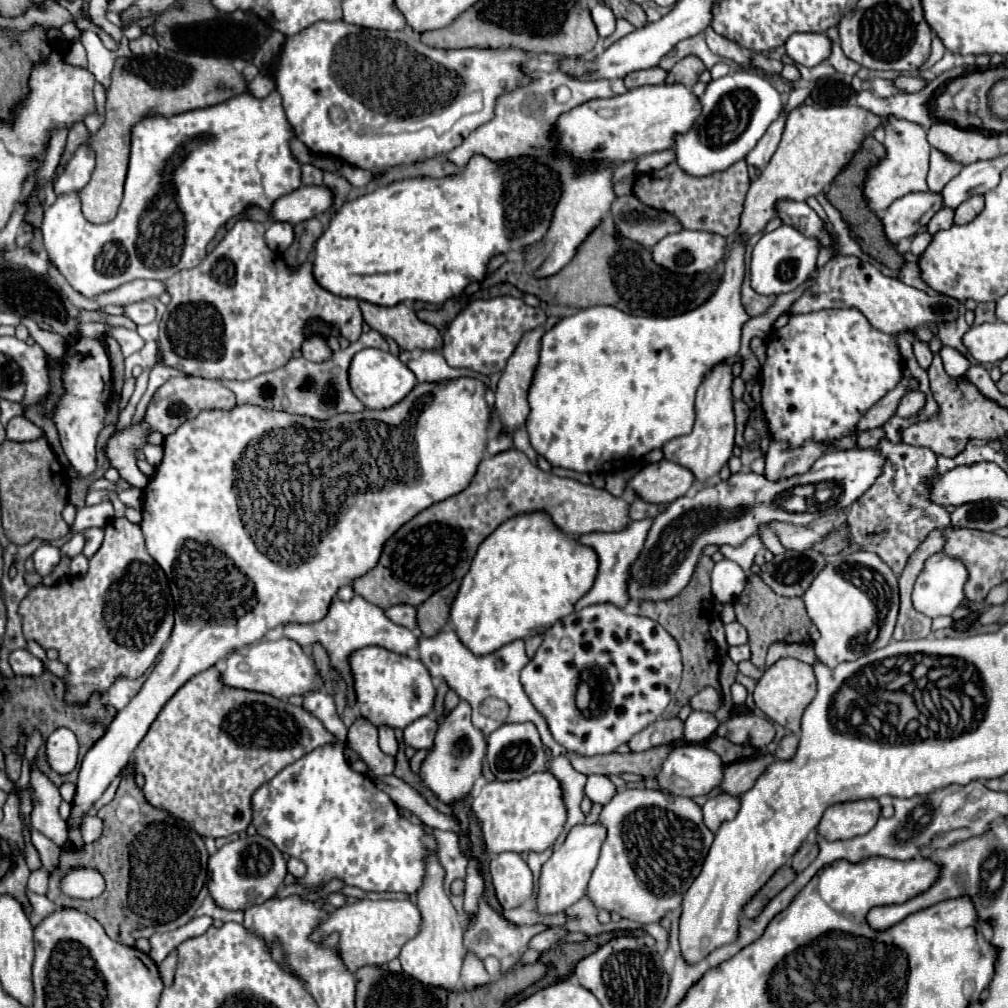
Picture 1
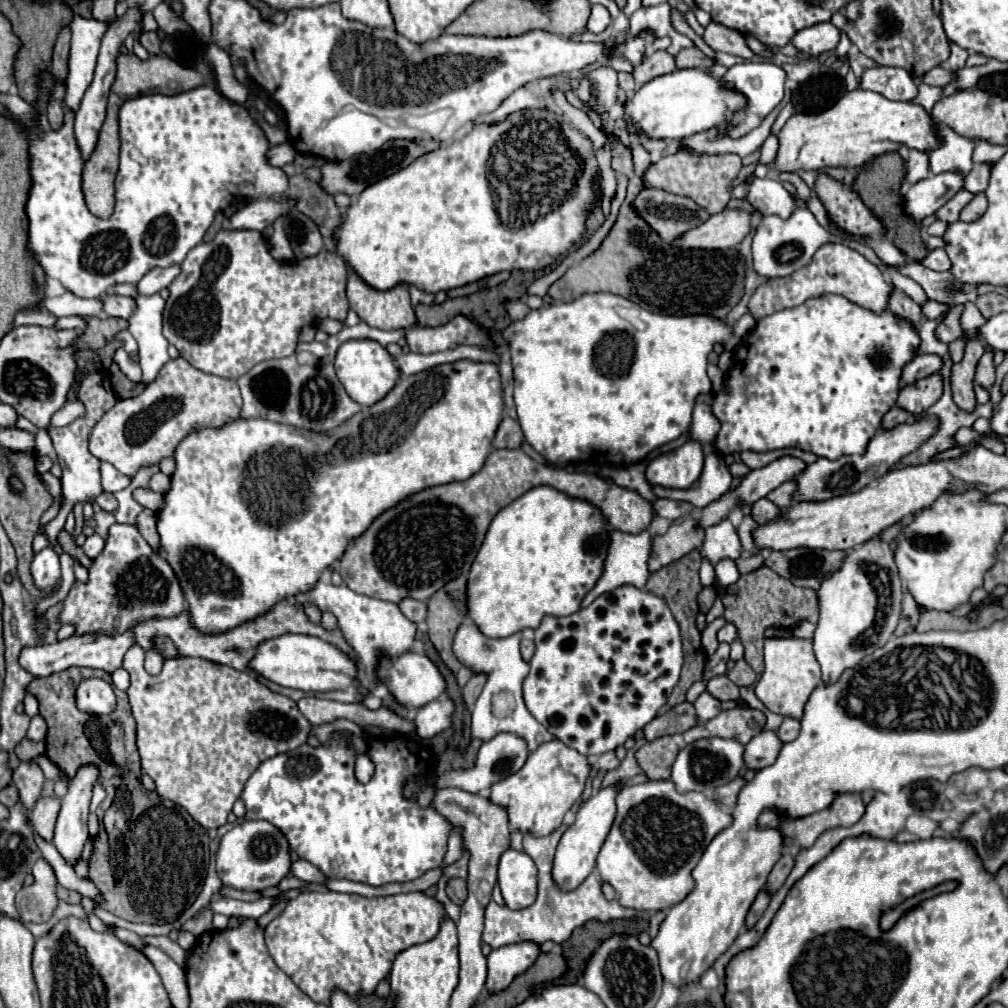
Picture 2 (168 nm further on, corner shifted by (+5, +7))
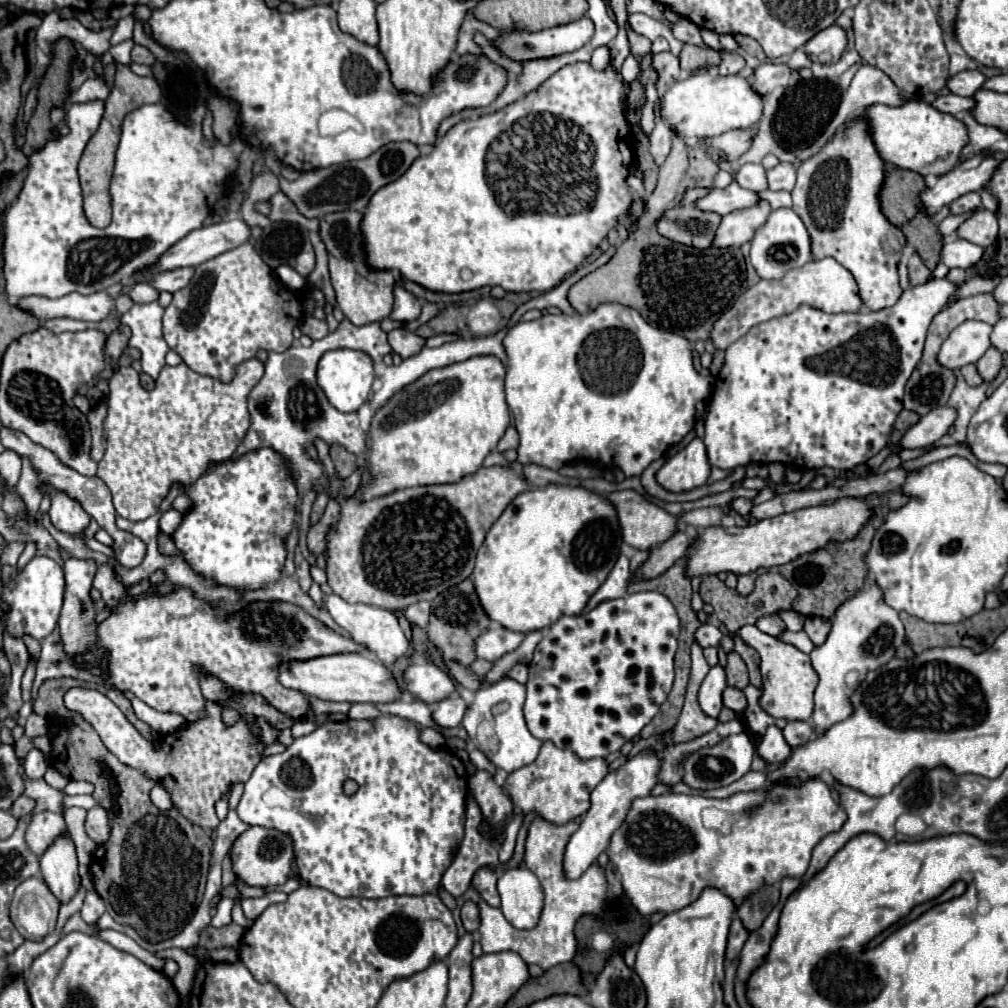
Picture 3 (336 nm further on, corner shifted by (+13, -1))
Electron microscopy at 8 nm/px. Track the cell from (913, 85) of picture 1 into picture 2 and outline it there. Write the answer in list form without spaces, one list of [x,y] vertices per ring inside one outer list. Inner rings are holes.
[[[936,66],[936,68],[932,68],[926,76],[922,76],[922,80],[924,80],[926,84],[930,84],[930,86],[946,86],[946,84],[950,84],[952,80],[956,80],[956,72],[944,70],[944,68]]]

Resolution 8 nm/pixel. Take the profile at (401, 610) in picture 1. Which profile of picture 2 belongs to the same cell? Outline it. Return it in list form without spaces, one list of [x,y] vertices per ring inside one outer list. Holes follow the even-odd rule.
[[[406,598],[398,604],[402,608],[402,614],[412,620],[412,622],[424,622],[426,620],[426,612],[428,612],[428,604],[426,602],[420,602],[420,600],[412,600],[412,598]]]

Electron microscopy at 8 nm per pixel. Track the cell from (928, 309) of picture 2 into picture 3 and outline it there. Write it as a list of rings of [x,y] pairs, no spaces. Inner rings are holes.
[[[974,276],[970,278],[966,284],[962,284],[958,288],[958,292],[954,292],[954,296],[950,296],[950,302],[966,298],[966,296],[974,296],[974,294],[982,294],[982,292],[992,292],[994,286],[1000,282],[1000,278],[984,278],[984,276]]]

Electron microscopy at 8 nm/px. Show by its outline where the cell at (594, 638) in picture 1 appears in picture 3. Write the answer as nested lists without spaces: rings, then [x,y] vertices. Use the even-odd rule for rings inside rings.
[[[638,592],[638,594],[630,594],[626,598],[616,598],[616,600],[604,600],[602,604],[598,604],[594,610],[580,614],[580,616],[562,616],[560,620],[556,620],[550,628],[546,628],[542,632],[542,640],[538,644],[538,648],[534,650],[534,658],[528,664],[528,682],[526,682],[526,702],[524,702],[524,718],[526,718],[526,726],[528,730],[540,738],[542,742],[550,740],[554,742],[558,748],[568,748],[574,750],[580,758],[584,760],[592,760],[592,758],[604,758],[610,752],[618,752],[626,742],[634,740],[640,730],[658,714],[660,706],[666,702],[666,696],[672,688],[674,682],[674,654],[676,654],[676,640],[678,640],[678,632],[680,632],[680,622],[676,616],[676,608],[670,604],[670,600],[658,592]]]

